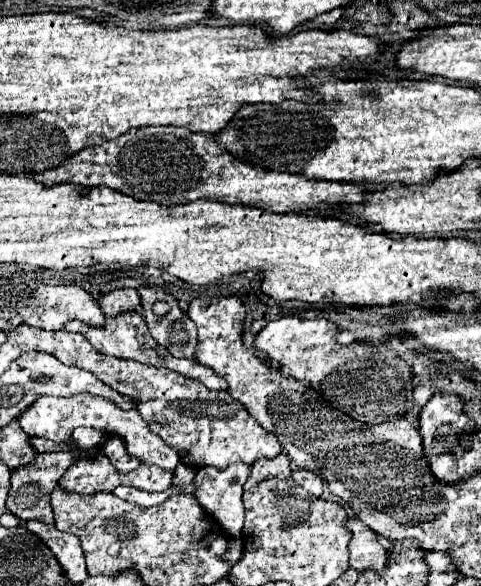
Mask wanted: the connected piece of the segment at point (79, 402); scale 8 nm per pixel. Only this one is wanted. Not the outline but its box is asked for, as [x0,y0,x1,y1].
[19,394,179,470]

